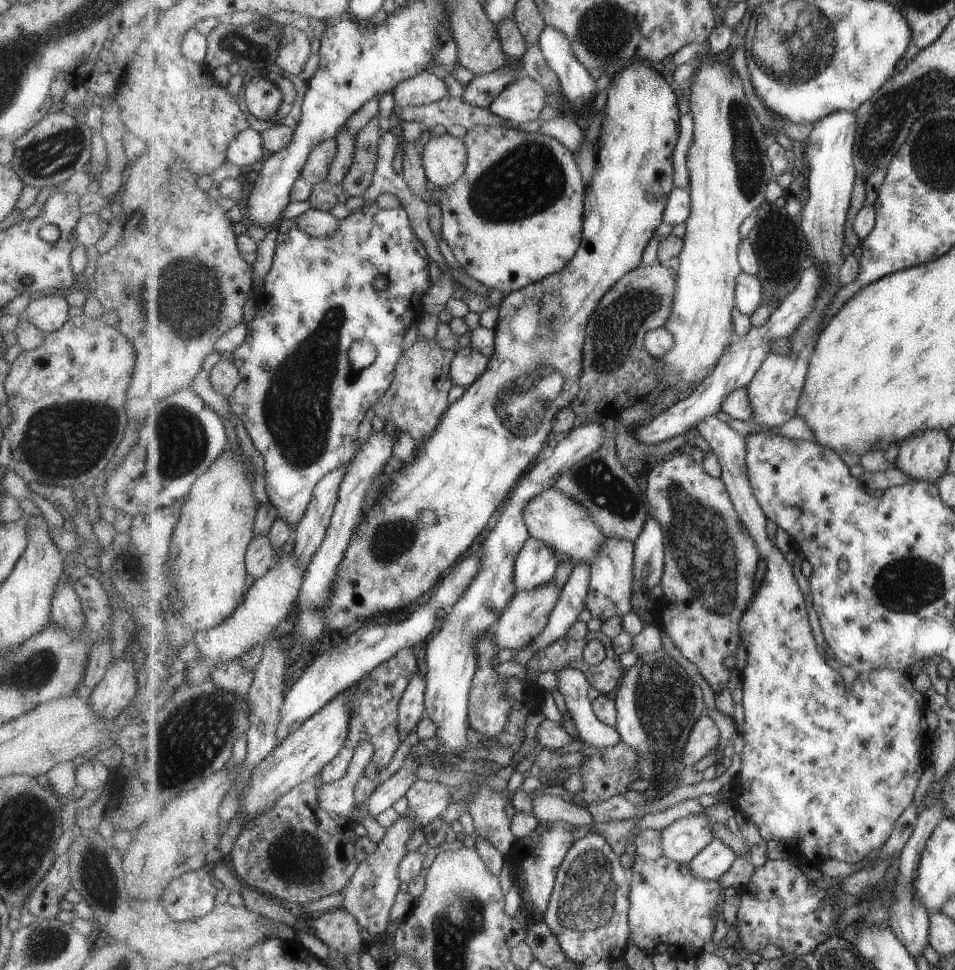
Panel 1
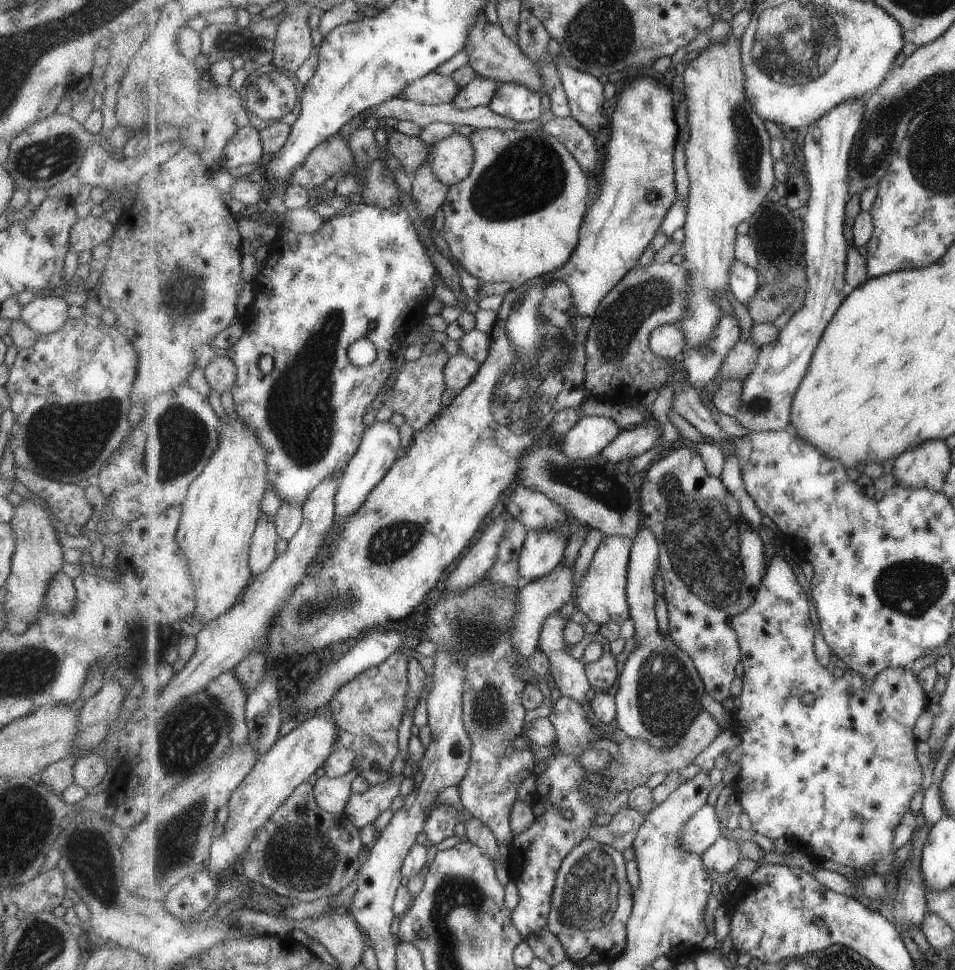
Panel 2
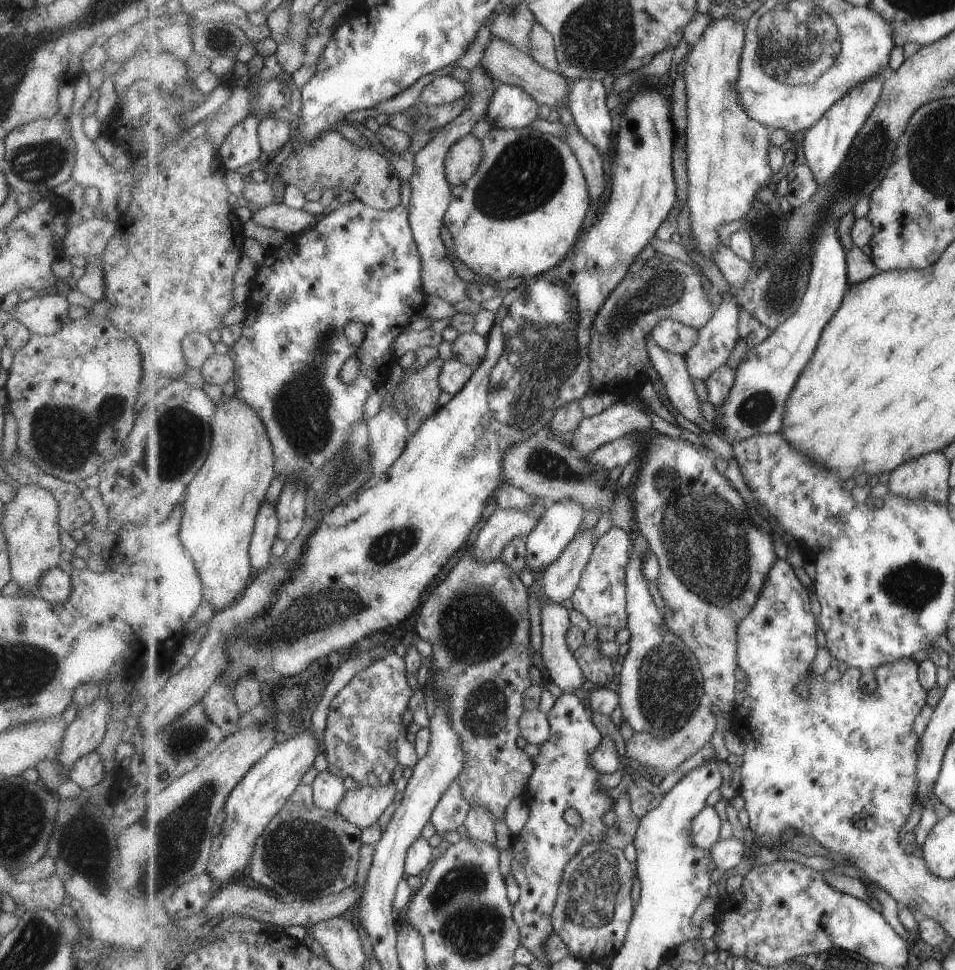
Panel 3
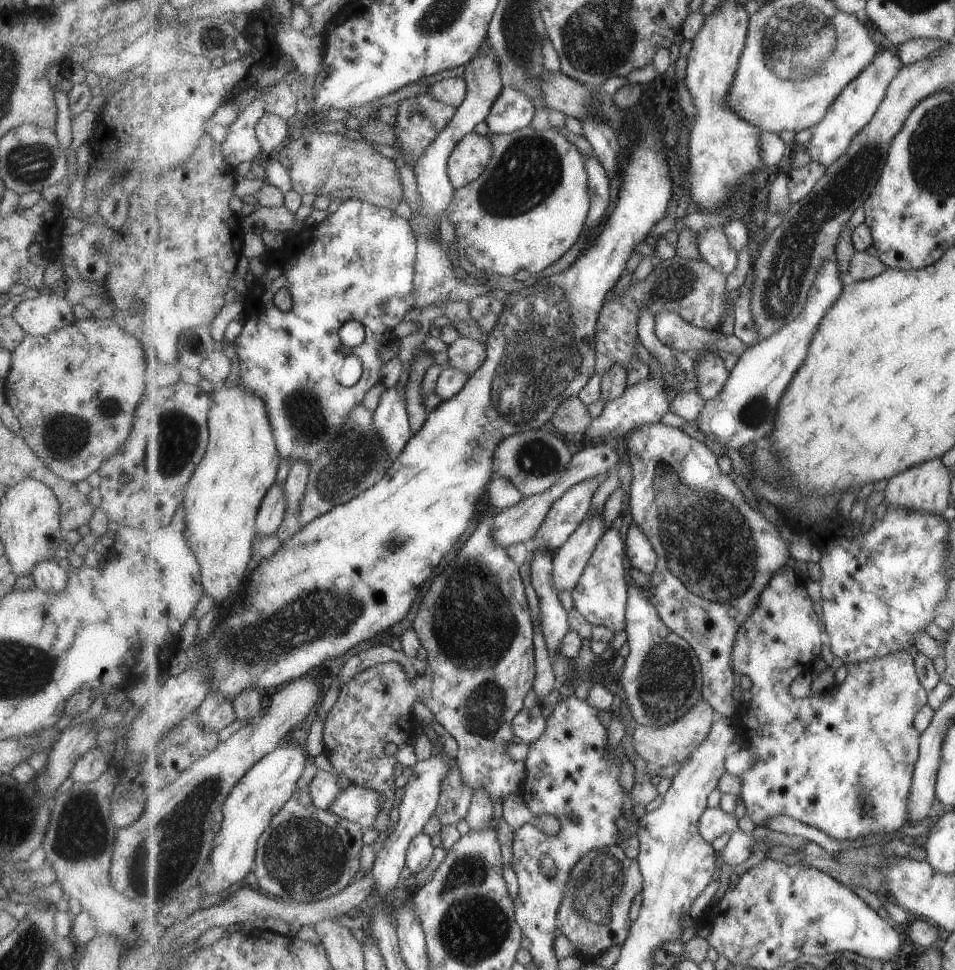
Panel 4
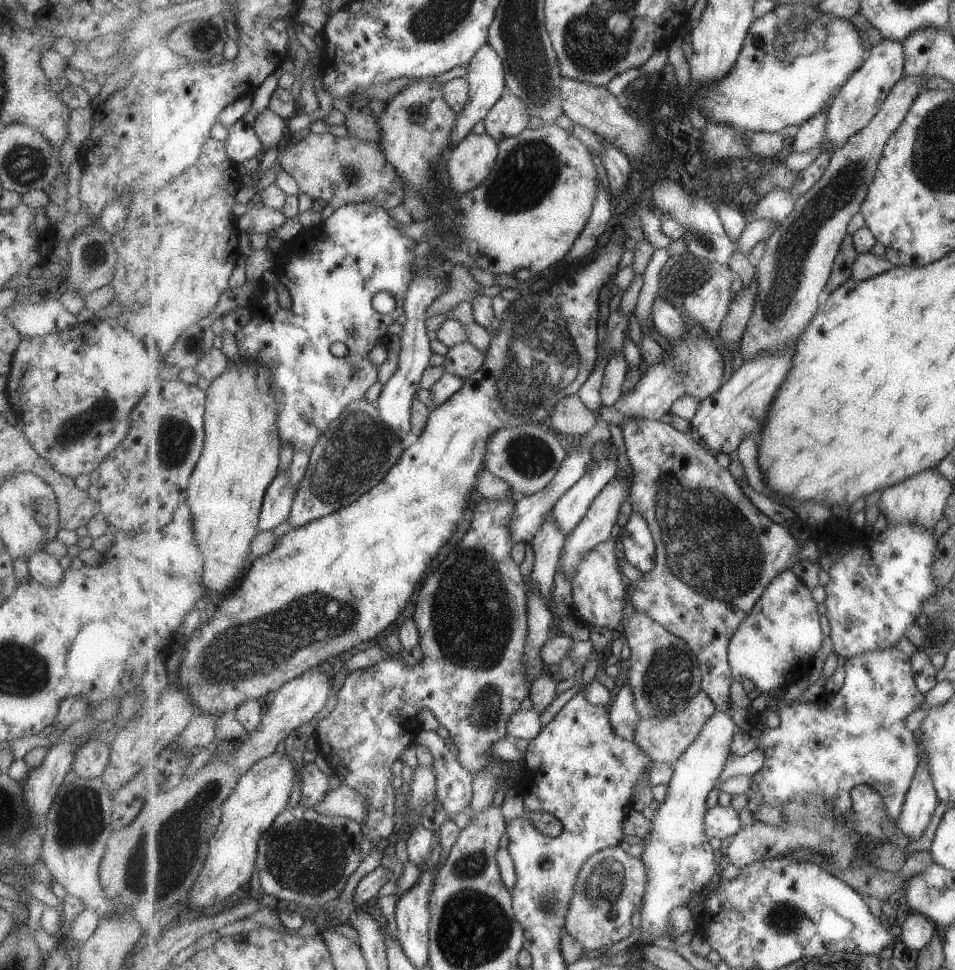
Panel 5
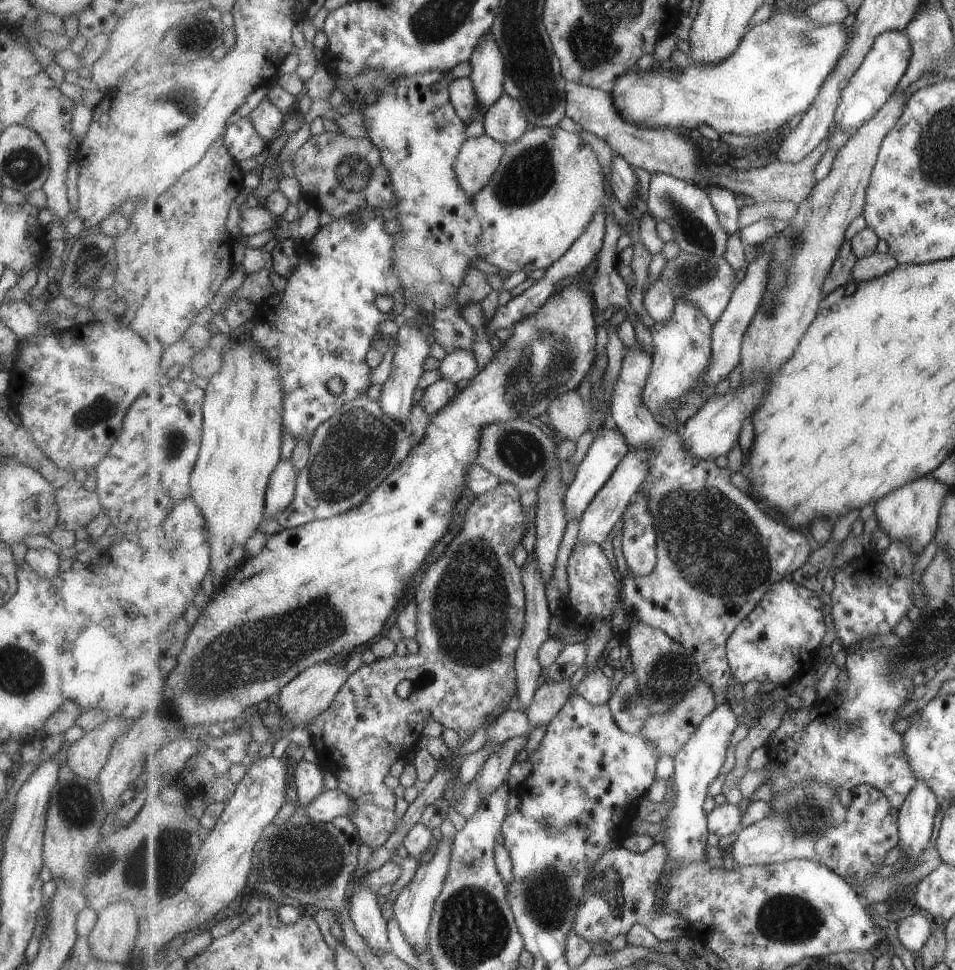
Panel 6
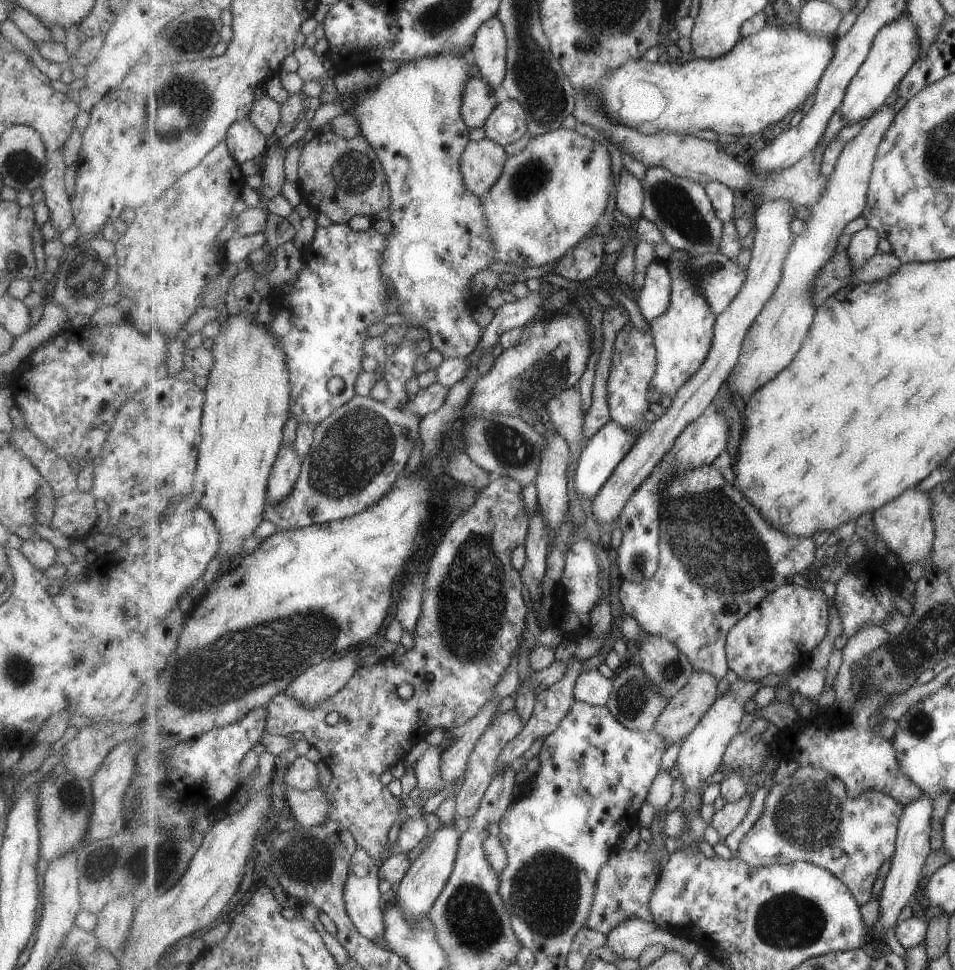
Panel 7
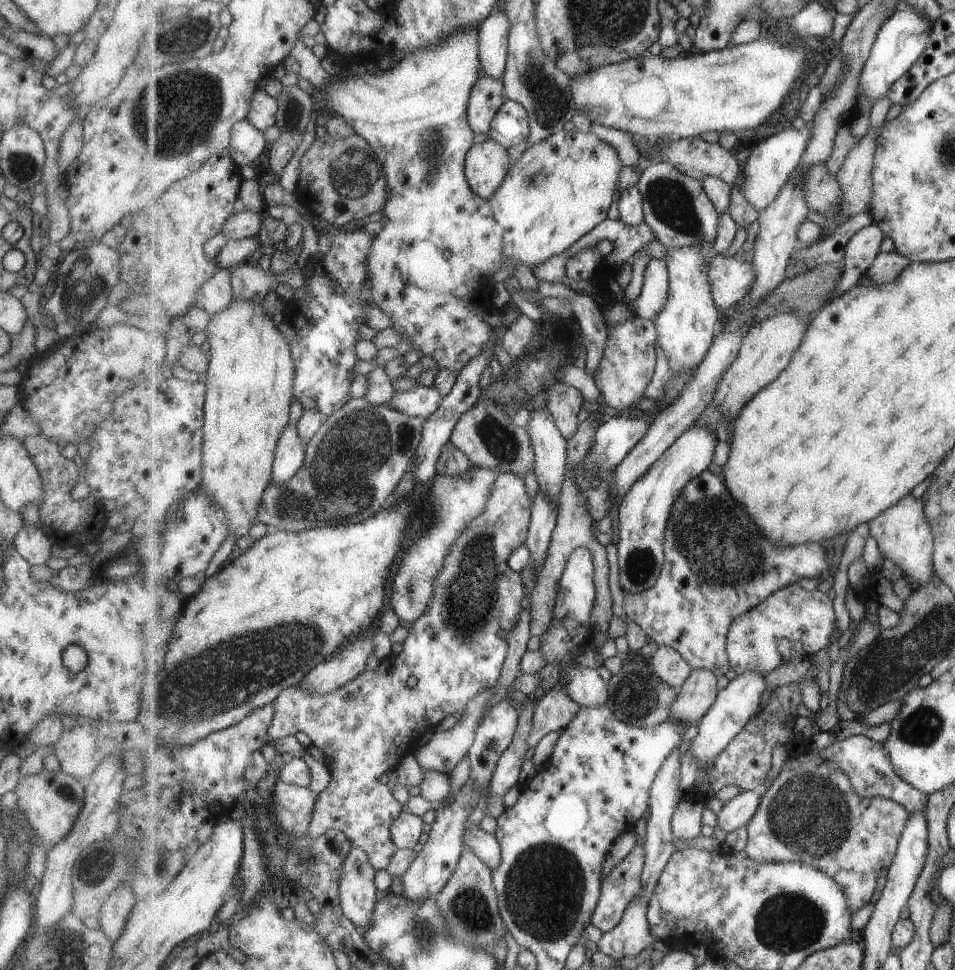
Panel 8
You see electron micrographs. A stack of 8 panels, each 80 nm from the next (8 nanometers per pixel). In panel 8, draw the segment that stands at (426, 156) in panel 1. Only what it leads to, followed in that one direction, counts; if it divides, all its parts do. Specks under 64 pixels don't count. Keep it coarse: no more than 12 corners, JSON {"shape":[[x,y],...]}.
{"shape":[[493,138],[471,146],[465,172],[471,189],[493,198],[511,164]]}

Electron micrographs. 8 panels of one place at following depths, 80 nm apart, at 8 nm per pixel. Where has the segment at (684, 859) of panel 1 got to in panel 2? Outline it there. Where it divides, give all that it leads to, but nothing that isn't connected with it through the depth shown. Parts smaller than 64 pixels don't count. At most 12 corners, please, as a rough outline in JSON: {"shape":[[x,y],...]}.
{"shape":[[715,806],[695,812],[677,846],[703,855],[722,834]]}

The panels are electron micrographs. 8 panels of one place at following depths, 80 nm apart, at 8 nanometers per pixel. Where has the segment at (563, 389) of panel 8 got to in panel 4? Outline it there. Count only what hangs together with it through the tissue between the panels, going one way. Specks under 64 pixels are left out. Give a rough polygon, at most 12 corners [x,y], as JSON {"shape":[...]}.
{"shape":[[577,396],[564,400],[551,422],[562,435],[585,436],[592,420]]}

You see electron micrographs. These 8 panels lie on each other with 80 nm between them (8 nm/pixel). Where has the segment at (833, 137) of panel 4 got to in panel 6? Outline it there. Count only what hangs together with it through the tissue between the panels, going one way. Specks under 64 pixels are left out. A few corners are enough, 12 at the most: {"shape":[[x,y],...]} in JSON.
{"shape":[[889,29],[843,89],[834,116],[851,136],[909,70],[906,29]]}

